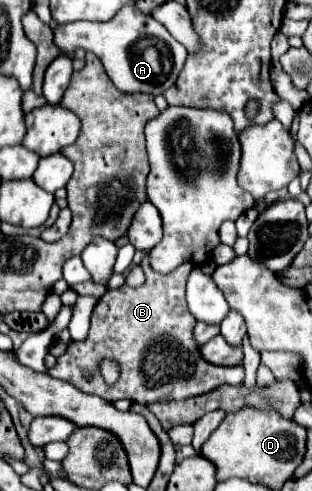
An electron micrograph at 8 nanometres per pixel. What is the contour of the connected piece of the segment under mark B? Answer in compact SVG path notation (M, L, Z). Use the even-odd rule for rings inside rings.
M144 250L140 266L146 274L146 282L140 288L122 286L118 290L106 290L92 312L86 340L70 342L48 374L108 402L116 402L120 398L140 404L186 400L190 396L212 392L224 384L240 386L244 382L244 368L222 368L208 364L200 356L200 348L192 338L196 320L186 308L184 292L188 272L192 272L194 264L180 264L176 272L168 272L168 276L164 276L160 272L152 272L150 250ZM102 358L114 358L120 362L122 374L114 386L106 386L98 376L98 362Z

